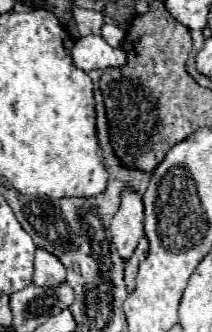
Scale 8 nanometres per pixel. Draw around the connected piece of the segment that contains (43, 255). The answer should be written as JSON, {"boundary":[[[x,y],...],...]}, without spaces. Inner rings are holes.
{"boundary":[[[37,249],[33,283],[39,285],[39,287],[55,289],[63,281],[65,281],[65,267],[61,265],[61,261],[55,255],[47,253],[45,249]]]}

